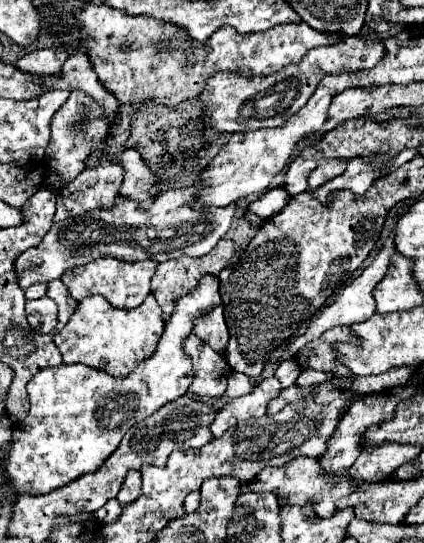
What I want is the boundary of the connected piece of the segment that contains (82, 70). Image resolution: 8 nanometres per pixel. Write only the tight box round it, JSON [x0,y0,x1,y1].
[56,53,118,125]

